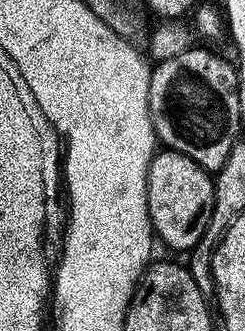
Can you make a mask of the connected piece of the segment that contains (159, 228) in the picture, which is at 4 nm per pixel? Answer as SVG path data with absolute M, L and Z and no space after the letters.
M161 149L150 161L146 195L153 234L173 251L189 253L203 237L216 205L214 176L191 157L178 151Z

